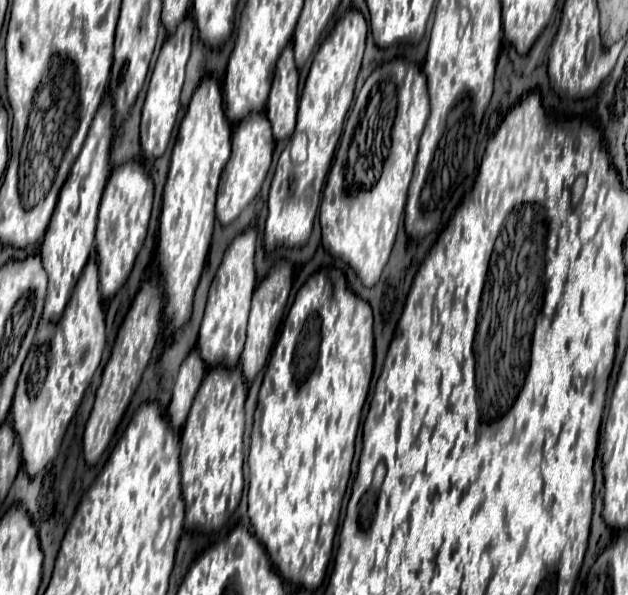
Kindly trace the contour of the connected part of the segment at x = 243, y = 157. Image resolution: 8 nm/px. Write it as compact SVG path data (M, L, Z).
M264 113L250 115L248 119L236 125L234 135L232 135L232 155L224 167L224 173L220 179L218 201L216 201L216 217L222 225L230 225L242 213L242 209L256 199L268 175L268 169L272 163L272 151L274 151L272 127Z

